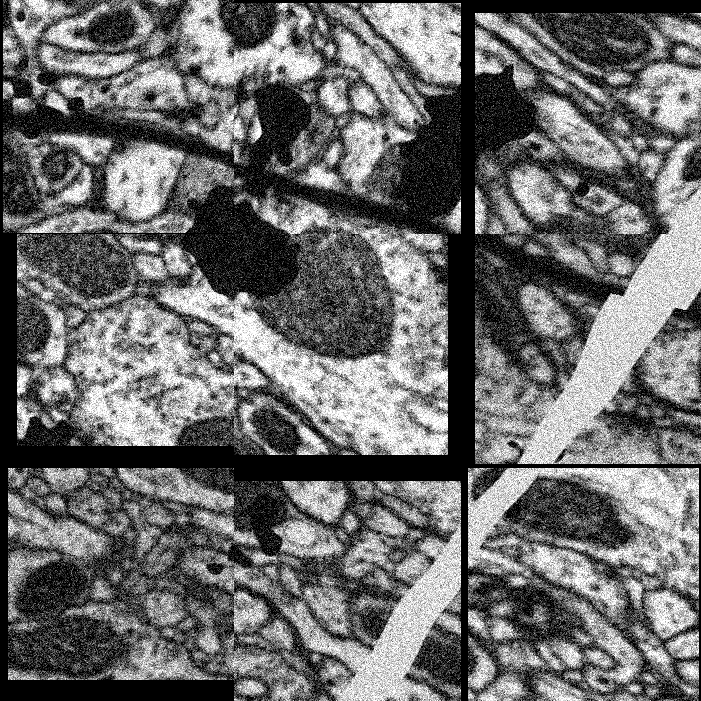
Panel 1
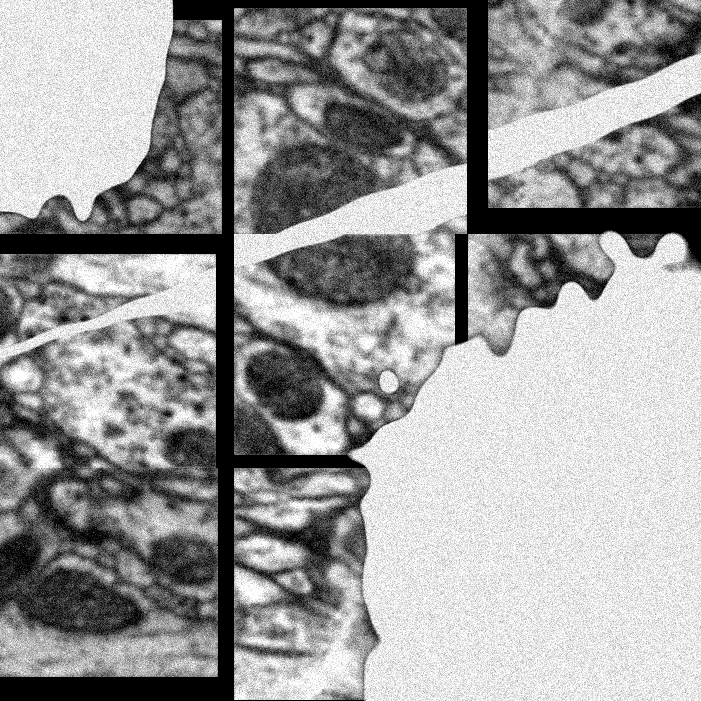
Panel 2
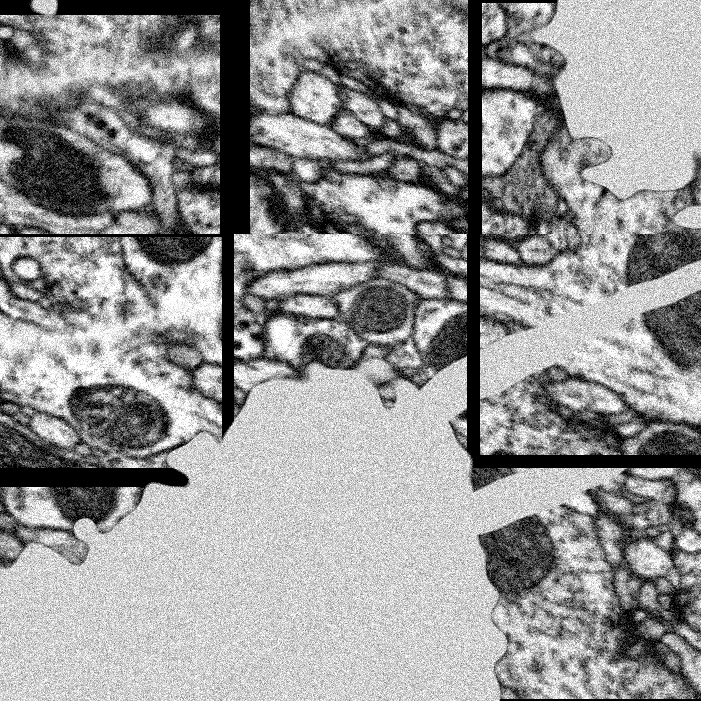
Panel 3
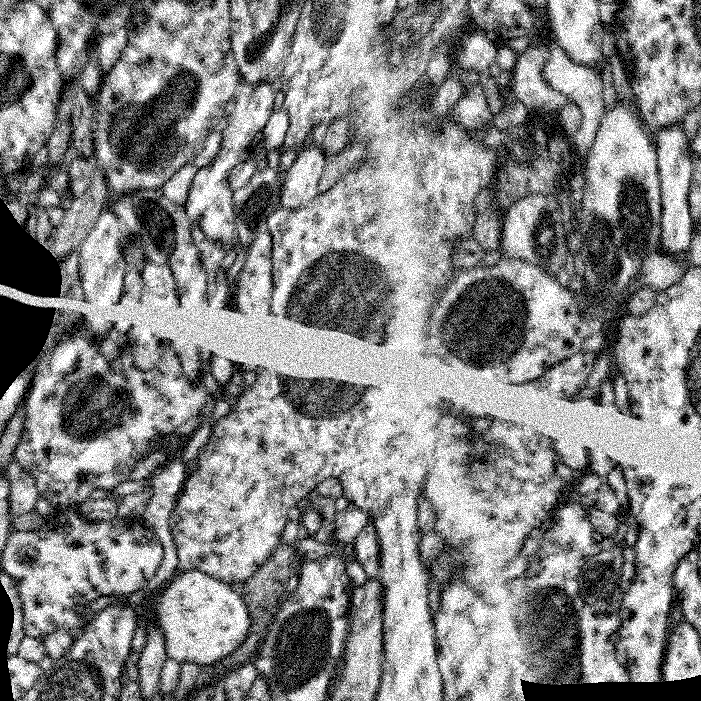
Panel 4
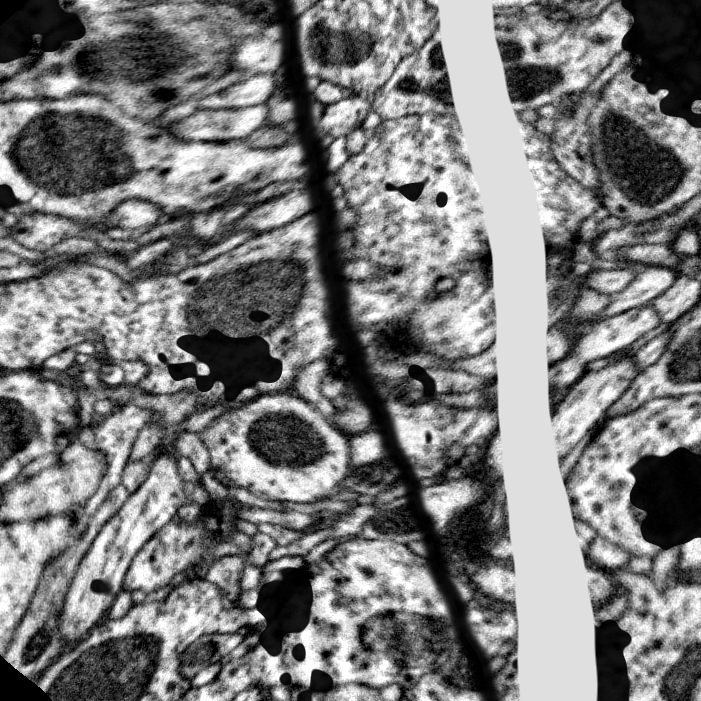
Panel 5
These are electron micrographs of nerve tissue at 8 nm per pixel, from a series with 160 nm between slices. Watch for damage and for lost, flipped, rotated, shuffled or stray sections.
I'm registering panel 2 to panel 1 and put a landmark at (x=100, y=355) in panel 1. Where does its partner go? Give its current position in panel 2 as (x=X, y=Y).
(x=65, y=346)

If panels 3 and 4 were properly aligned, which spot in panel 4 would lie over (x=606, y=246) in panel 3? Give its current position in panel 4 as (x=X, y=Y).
(x=322, y=451)

